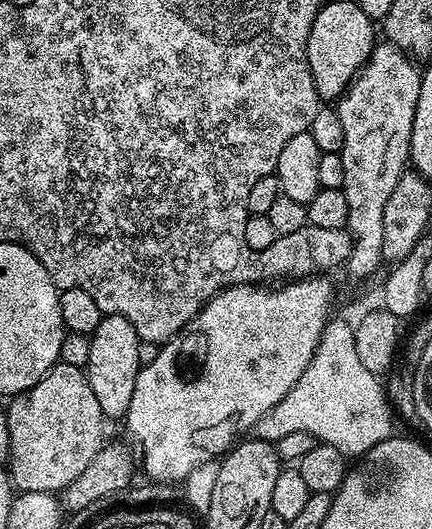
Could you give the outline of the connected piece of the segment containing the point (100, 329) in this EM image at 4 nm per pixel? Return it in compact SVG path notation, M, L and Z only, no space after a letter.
M103 315L100 325L96 325L89 336L88 365L84 369L88 385L92 385L92 394L95 395L103 416L107 420L121 420L128 413L128 405L132 405L132 389L136 389L136 377L143 366L138 334L128 317Z

